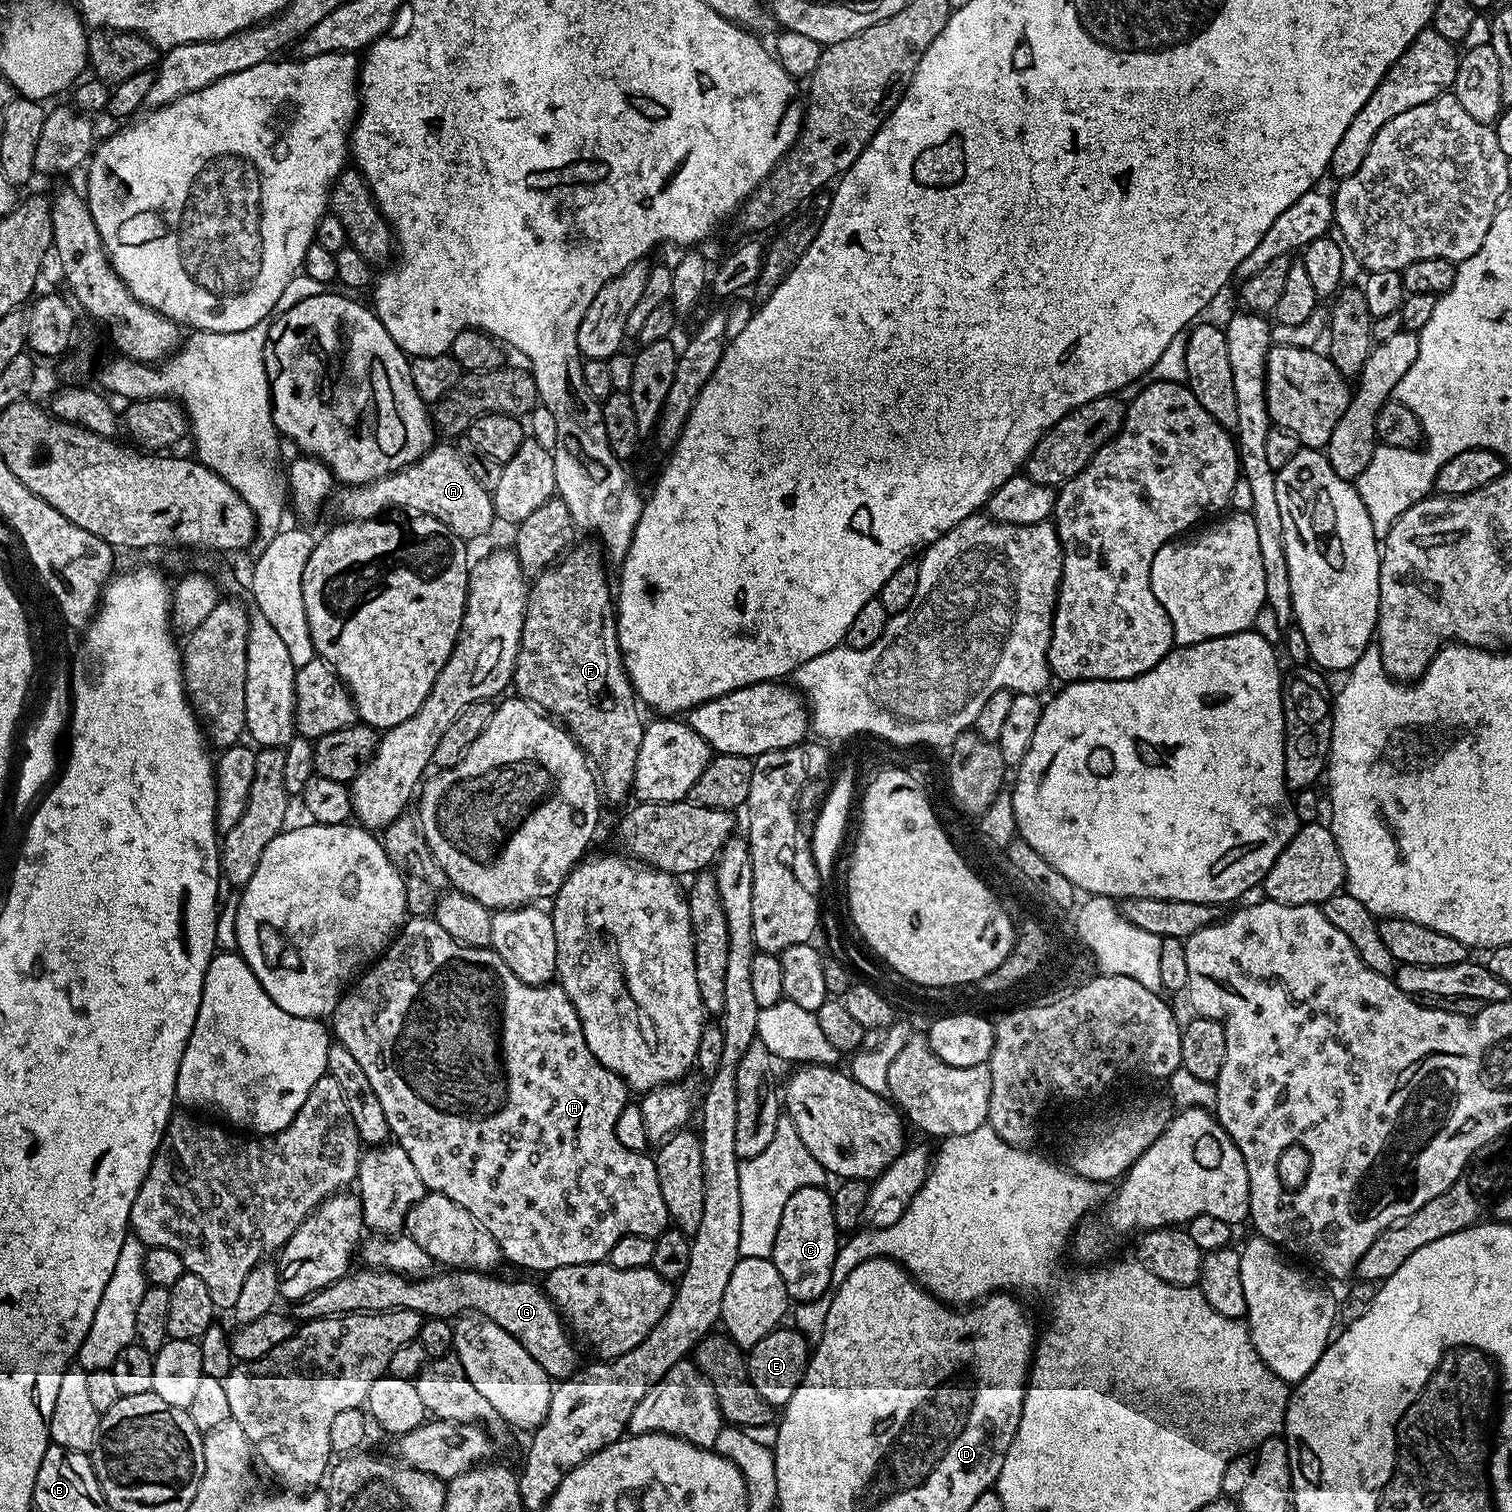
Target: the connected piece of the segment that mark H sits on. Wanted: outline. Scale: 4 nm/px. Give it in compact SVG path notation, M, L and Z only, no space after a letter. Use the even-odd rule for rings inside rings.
M412 916L405 919L404 927L385 948L383 956L340 997L330 1017L330 1028L338 1043L354 1054L366 1078L370 1078L370 1086L374 1086L374 1094L378 1094L378 1102L382 1102L382 1111L386 1113L388 1131L395 1143L410 1154L410 1162L414 1162L414 1170L418 1170L418 1178L422 1178L425 1189L429 1193L445 1195L450 1202L468 1211L480 1227L492 1235L494 1242L498 1242L505 1261L539 1274L552 1272L558 1266L599 1264L607 1261L618 1238L626 1234L655 1238L669 1227L655 1159L642 1152L626 1150L626 1146L618 1142L618 1134L614 1134L614 1122L618 1122L618 1114L622 1114L630 1102L630 1089L622 1077L606 1070L606 1066L590 1054L590 1046L586 1046L582 1034L582 1022L559 983L537 986L522 982L522 978L518 978L518 974L514 974L514 970L510 970L491 947L460 944L438 926L435 918Z

